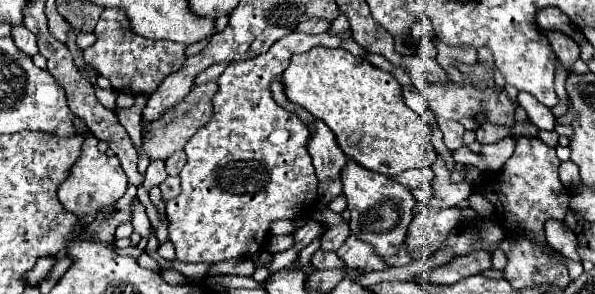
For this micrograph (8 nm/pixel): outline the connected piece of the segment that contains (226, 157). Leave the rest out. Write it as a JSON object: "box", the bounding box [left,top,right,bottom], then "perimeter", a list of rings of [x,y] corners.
{"box":[167,32,351,264],"perimeter":[[[291,32],[277,40],[267,54],[257,56],[245,62],[233,62],[225,68],[221,78],[217,80],[219,90],[213,96],[213,116],[211,120],[195,132],[195,136],[187,142],[185,154],[187,164],[181,170],[181,194],[167,202],[169,224],[169,240],[175,246],[175,254],[179,262],[207,262],[217,264],[229,258],[251,256],[265,246],[269,224],[273,220],[291,220],[297,212],[307,212],[317,202],[317,176],[311,164],[311,156],[305,148],[309,138],[309,128],[291,112],[283,110],[269,92],[271,78],[281,76],[289,66],[289,58],[293,54],[301,54],[311,50],[313,46],[329,46],[339,48],[351,32],[331,36],[307,36],[301,32]]]}

